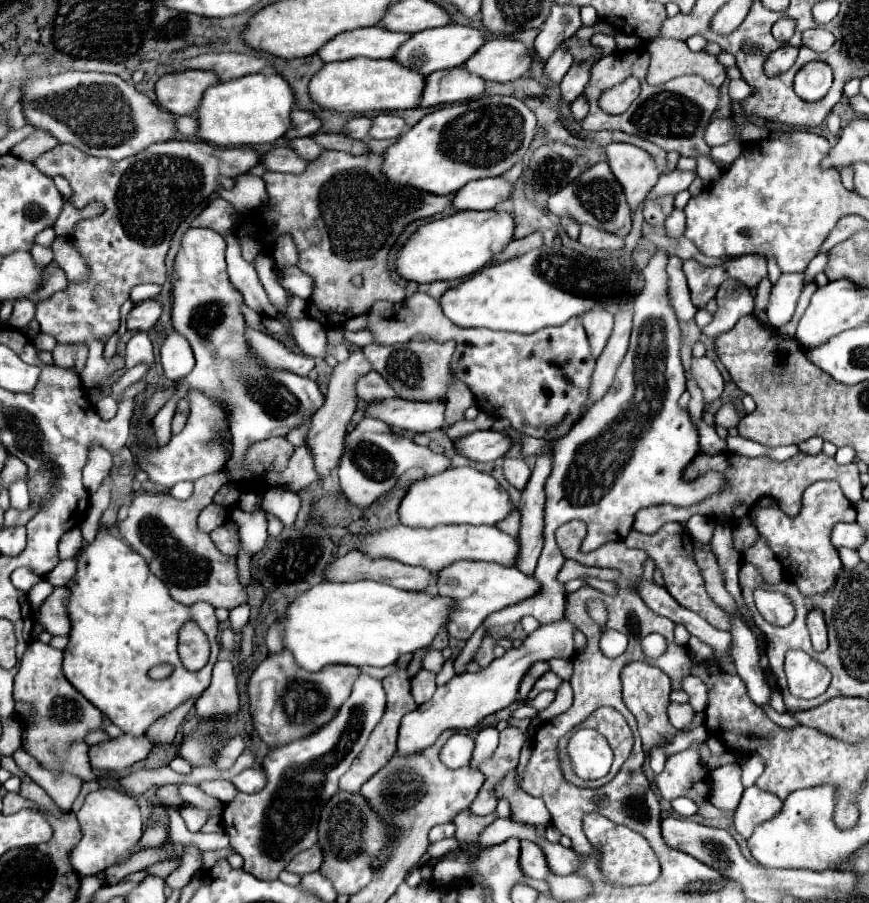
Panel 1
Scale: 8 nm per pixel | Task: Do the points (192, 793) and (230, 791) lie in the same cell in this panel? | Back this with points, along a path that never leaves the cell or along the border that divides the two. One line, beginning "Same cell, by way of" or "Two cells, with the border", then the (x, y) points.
Two cells, with the border (198, 785), (198, 787), (200, 787), (200, 789), (202, 789), (204, 793), (207, 793), (210, 797), (217, 799), (219, 802), (222, 802), (223, 806)

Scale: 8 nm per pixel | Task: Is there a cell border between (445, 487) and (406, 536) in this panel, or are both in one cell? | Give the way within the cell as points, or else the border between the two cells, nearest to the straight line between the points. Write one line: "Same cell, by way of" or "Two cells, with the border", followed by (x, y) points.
Two cells, with the border (401, 524), (407, 525), (408, 527), (428, 529), (438, 528), (440, 525), (468, 524), (475, 526), (496, 526)

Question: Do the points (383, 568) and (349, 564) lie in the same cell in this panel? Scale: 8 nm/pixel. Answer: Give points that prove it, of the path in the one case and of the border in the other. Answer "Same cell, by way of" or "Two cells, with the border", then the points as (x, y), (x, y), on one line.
Same cell, by way of (366, 569)

